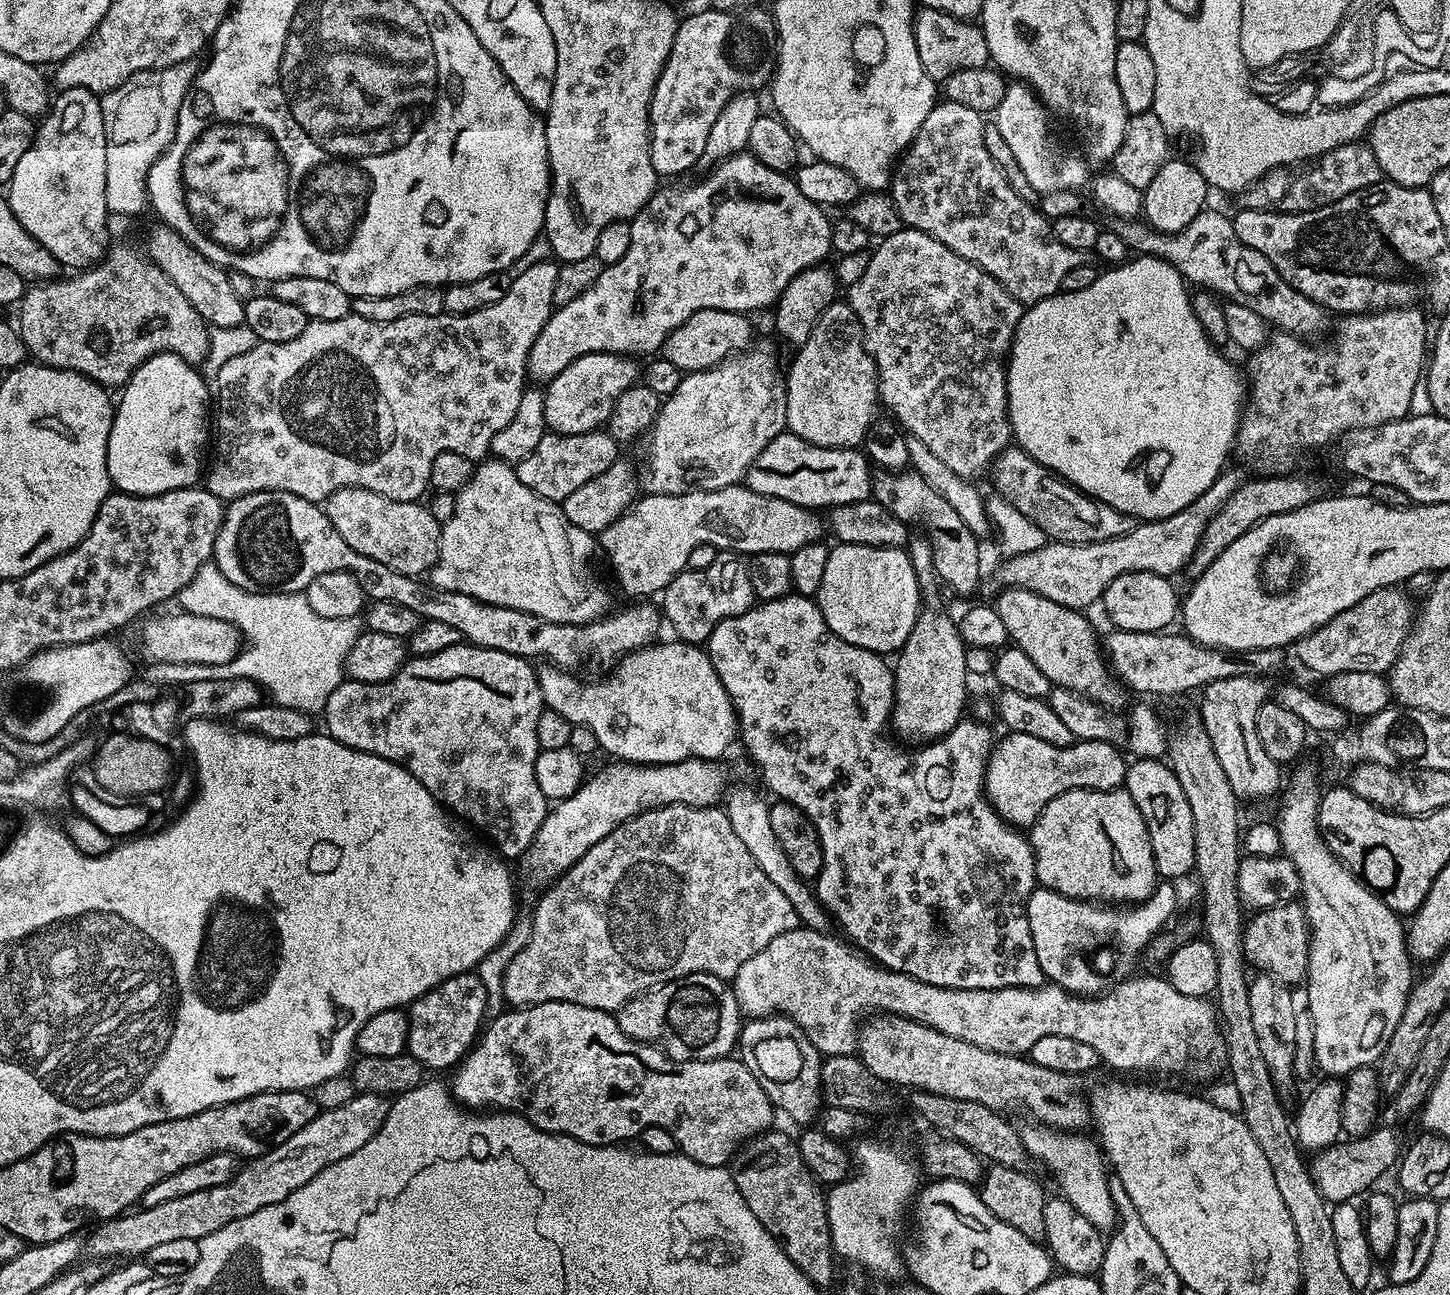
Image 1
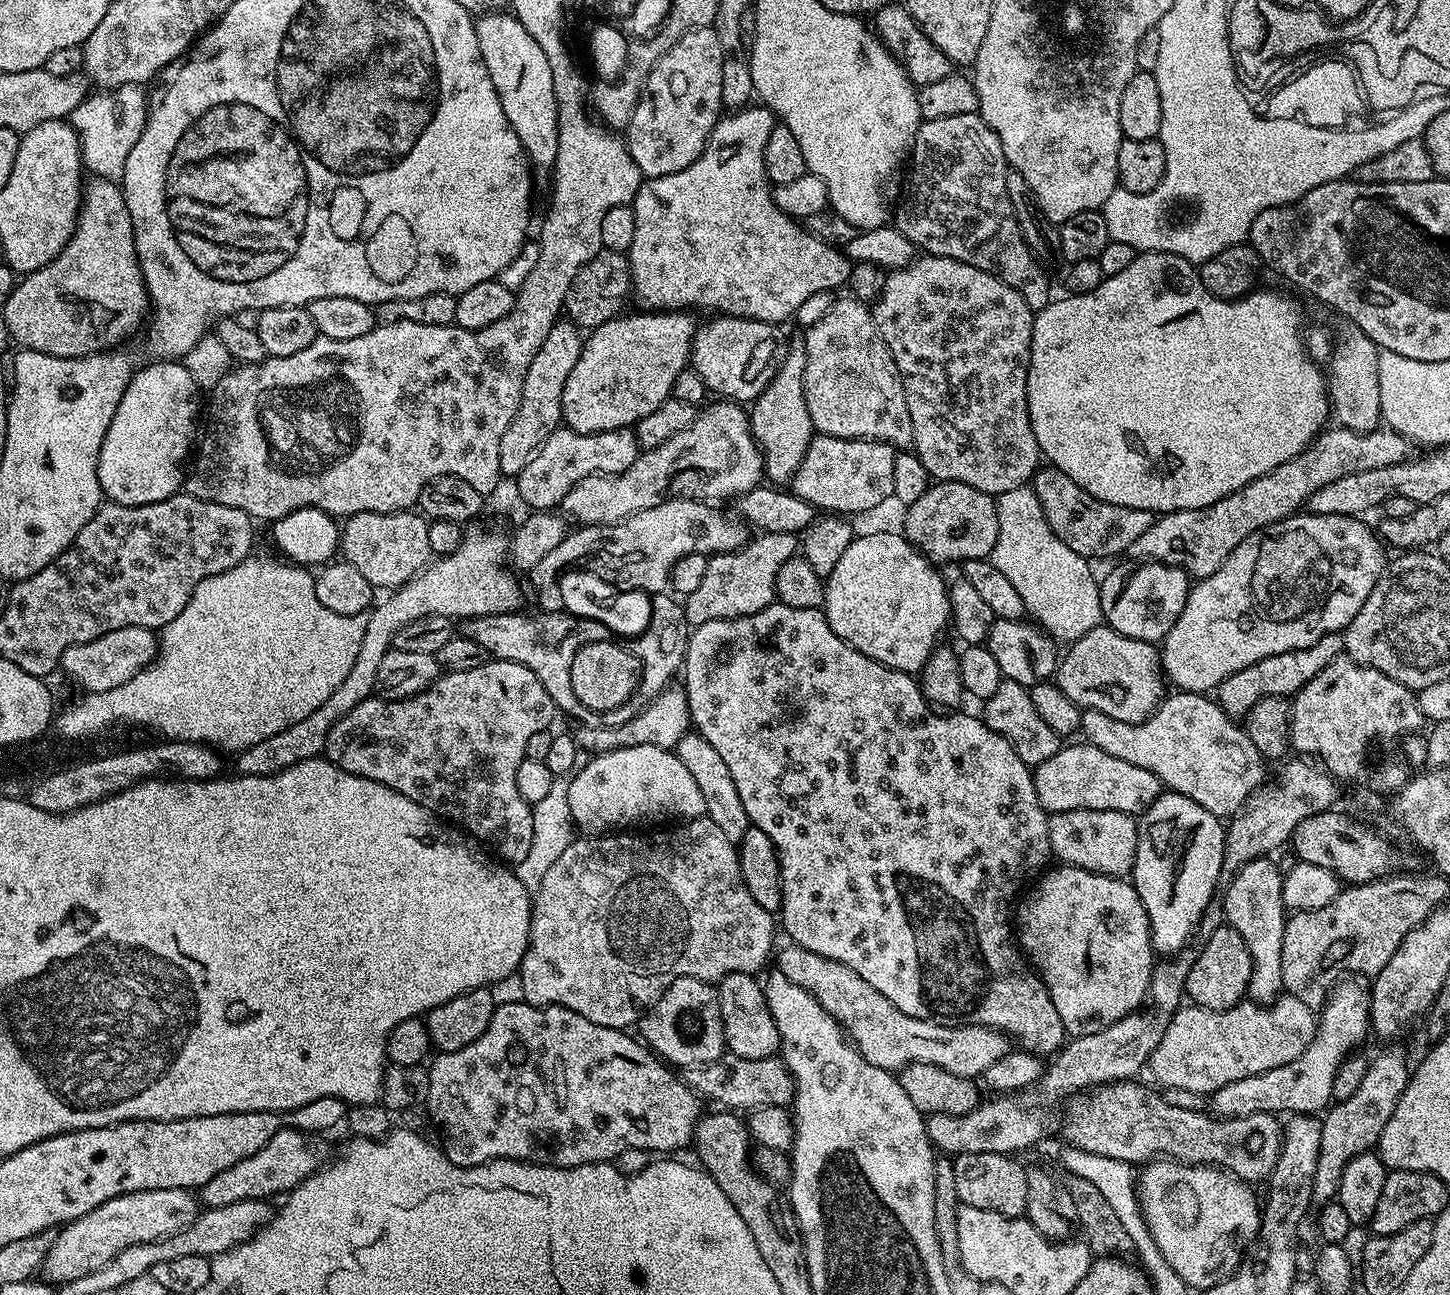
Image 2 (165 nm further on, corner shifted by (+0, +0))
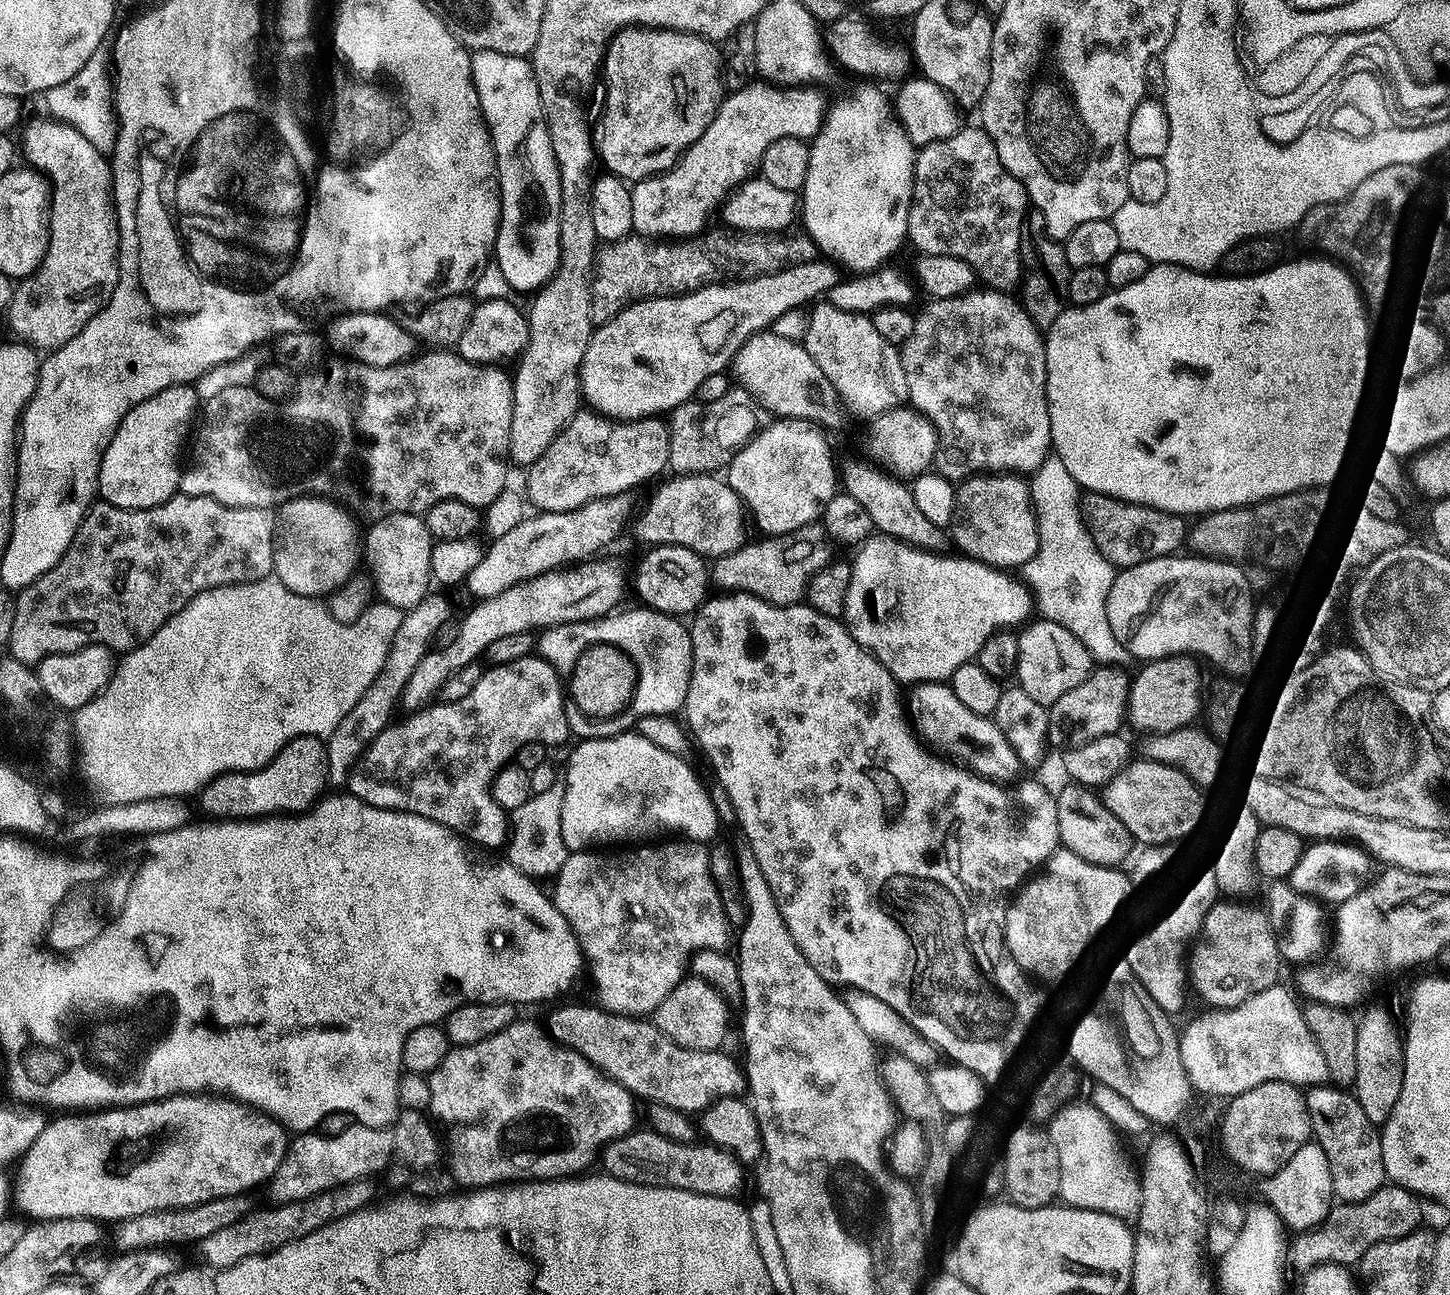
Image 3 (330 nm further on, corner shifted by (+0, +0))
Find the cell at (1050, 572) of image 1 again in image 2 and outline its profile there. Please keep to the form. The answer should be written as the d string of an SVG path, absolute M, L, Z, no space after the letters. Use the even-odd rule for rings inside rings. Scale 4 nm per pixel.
M1341 426L1332 427L1321 431L1303 452L1282 462L1245 488L1231 492L1226 498L1205 508L1157 515L1150 530L1146 530L1146 534L1142 534L1142 538L1138 538L1138 542L1128 548L1127 555L1133 556L1133 561L1136 562L1169 564L1182 569L1189 577L1205 580L1210 574L1214 574L1214 570L1218 570L1218 566L1222 566L1222 562L1226 562L1238 542L1250 538L1250 534L1260 528L1299 513L1307 505L1314 490L1322 490L1322 486L1330 486L1330 482L1346 478L1346 474L1401 464L1409 459L1409 441L1402 433L1387 426L1380 426L1375 432L1364 433L1356 433Z

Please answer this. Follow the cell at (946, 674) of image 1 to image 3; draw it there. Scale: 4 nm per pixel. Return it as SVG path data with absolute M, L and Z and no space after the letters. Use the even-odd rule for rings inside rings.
M973 474L959 481L956 488L956 509L952 514L950 523L950 540L953 545L957 544L959 551L968 558L992 558L988 556L1000 556L999 567L1004 570L1019 569L1037 550L1036 519L1032 514L1032 499L1028 495L1028 484L1016 474Z

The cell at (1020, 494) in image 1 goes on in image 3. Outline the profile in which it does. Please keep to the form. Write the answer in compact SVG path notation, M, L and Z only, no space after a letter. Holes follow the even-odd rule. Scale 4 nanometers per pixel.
M1085 491L1079 497L1080 517L1094 546L1117 569L1129 568L1150 556L1167 556L1175 553L1176 535L1181 521L1177 517L1145 504L1131 504L1101 492Z

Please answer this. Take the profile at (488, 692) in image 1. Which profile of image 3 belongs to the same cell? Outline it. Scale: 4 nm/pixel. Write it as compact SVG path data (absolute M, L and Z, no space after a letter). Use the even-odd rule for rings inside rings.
M539 654L485 667L466 698L458 702L429 703L408 714L405 720L397 719L383 728L348 773L347 791L370 806L430 818L430 822L446 826L473 845L503 849L510 840L510 816L492 797L494 778L522 746L530 742L553 746L569 739L565 695L560 675Z

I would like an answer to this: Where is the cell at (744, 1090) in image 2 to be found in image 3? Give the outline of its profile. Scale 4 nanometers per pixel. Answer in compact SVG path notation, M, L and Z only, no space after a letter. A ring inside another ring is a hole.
M564 1004L554 1009L548 1016L547 1031L553 1039L583 1054L605 1075L617 1080L633 1097L700 1114L716 1100L739 1097L745 1091L746 1077L741 1061L727 1056L724 1050L703 1052L683 1048L666 1038L651 1019L619 1016L589 1004Z

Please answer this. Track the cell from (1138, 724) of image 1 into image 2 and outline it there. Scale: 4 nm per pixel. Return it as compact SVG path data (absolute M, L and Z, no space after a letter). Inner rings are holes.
M1176 690L1171 694L1152 715L1137 724L1116 721L1110 714L1102 714L1102 710L1081 711L1079 731L1098 750L1106 750L1106 754L1114 754L1114 758L1122 758L1130 766L1142 766L1142 770L1153 772L1167 791L1198 802L1215 816L1236 816L1265 783L1265 761L1248 741L1243 727L1228 717L1215 699L1198 692Z

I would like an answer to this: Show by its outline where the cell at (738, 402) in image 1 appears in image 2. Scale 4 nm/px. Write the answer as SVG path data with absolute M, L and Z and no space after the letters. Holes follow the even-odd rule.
M736 402L716 403L720 404L709 403L691 426L662 442L662 446L641 451L634 466L609 476L601 474L583 480L577 488L570 490L570 494L566 494L563 511L573 521L580 520L576 522L581 525L617 524L627 516L661 504L669 495L672 479L683 472L700 471L705 476L705 486L712 488L717 501L731 501L761 487L765 479L764 454L756 444L749 413L745 409L743 412L740 409L743 407Z

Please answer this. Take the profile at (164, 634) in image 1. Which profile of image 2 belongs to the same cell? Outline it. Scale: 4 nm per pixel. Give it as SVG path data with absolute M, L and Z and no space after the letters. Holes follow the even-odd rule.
M128 626L100 635L90 642L68 647L63 652L60 668L74 683L84 688L85 693L105 693L106 690L122 686L130 678L134 678L146 665L153 662L157 652L159 639L153 629Z

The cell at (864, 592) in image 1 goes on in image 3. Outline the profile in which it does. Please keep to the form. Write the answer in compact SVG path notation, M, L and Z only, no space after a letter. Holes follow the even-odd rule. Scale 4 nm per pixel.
M879 534L869 536L855 552L856 557L850 560L852 573L848 575L848 589L844 591L843 623L849 634L875 660L882 662L901 685L947 681L958 666L975 657L992 628L1004 628L1007 624L1020 626L1033 615L1034 605L1028 590L1021 583L1015 584L1007 571L992 569L988 565L991 563L983 559L923 552L892 536Z

